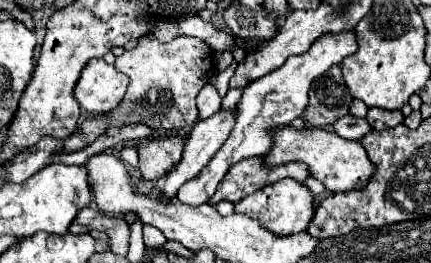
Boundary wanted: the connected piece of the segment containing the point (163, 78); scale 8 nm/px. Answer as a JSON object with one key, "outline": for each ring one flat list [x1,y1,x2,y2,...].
{"outline":[[177,36,167,44,159,42,157,38,143,38,133,50,121,54,115,60,115,68,127,74,131,80,123,104,119,104,115,112,85,120,79,126,77,134,65,140,67,150,79,150,83,146,89,146,109,126,121,126,127,122,143,122,155,130,191,128,199,120,195,98,215,72,211,48,207,48,203,40,195,40,191,36]]}

